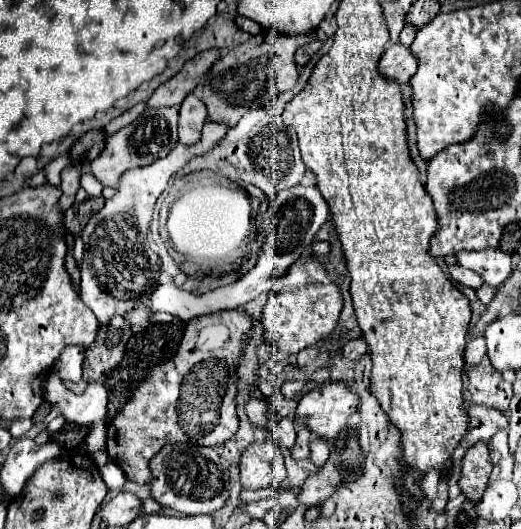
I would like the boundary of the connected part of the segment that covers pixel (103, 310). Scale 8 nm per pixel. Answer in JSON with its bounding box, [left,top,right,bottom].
[80,120,228,326]

